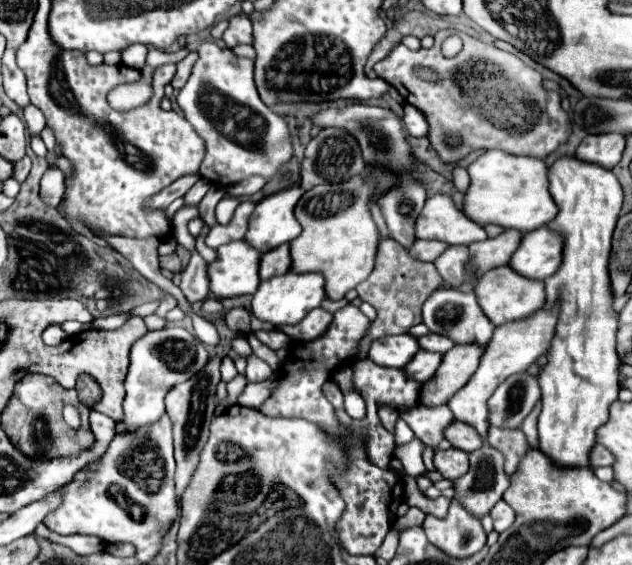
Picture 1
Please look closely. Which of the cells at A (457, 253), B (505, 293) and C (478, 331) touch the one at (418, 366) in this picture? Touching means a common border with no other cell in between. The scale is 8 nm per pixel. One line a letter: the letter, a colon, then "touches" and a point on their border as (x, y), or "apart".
A: apart
B: apart
C: apart

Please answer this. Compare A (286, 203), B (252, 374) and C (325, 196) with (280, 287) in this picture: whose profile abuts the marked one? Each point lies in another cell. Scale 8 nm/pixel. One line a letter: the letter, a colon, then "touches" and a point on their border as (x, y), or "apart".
A: apart
B: apart
C: touches (312, 272)

